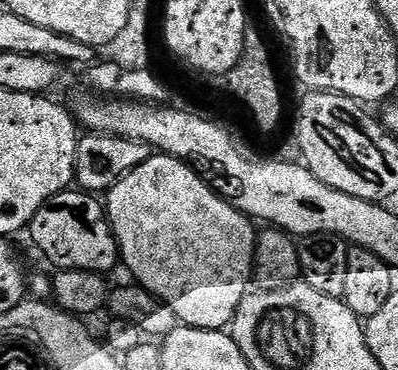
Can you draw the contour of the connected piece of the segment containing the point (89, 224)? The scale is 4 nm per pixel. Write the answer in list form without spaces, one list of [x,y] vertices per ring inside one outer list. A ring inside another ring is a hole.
[[[64,191],[51,197],[33,215],[29,234],[35,245],[55,264],[56,270],[76,269],[107,275],[116,264],[120,264],[119,245],[111,222],[107,220],[104,202],[98,196],[82,191]]]

